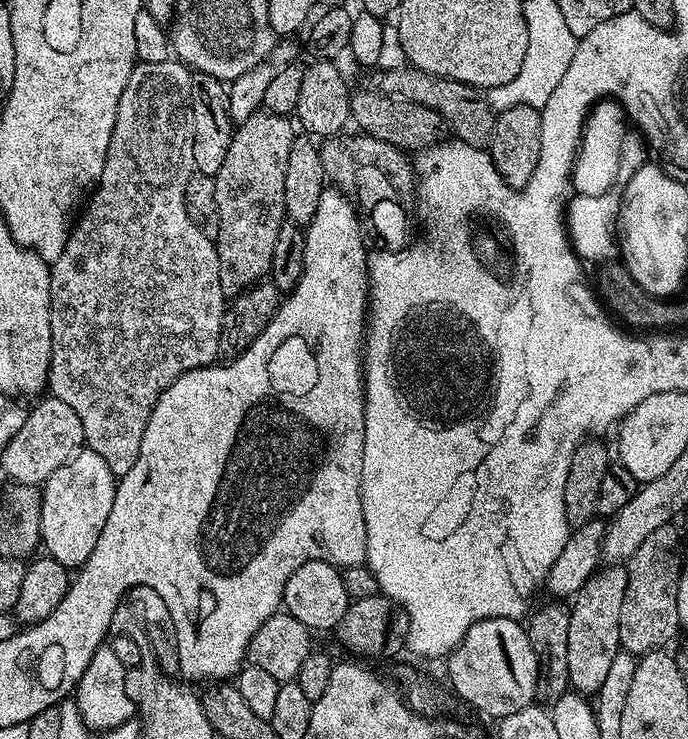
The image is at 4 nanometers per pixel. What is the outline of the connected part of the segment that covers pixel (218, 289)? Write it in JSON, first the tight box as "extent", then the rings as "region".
{"extent":[47,58,226,478],"region":[[[175,58],[166,62],[137,63],[126,82],[126,90],[122,90],[122,98],[118,98],[118,114],[114,122],[114,130],[110,138],[108,153],[102,166],[100,183],[96,185],[87,201],[86,207],[79,213],[71,234],[68,235],[66,250],[51,261],[52,277],[50,278],[50,334],[52,335],[52,353],[50,354],[50,370],[48,371],[47,391],[56,396],[74,414],[78,414],[78,422],[82,422],[82,434],[87,451],[98,454],[106,466],[117,478],[126,474],[134,461],[138,459],[138,450],[142,450],[142,434],[146,434],[146,422],[150,422],[150,414],[158,402],[158,398],[182,374],[195,368],[206,368],[217,363],[220,351],[218,338],[222,330],[222,318],[226,307],[226,293],[220,281],[220,263],[214,240],[207,237],[186,214],[183,195],[186,184],[196,171],[194,162],[194,106],[190,98],[190,82],[192,72],[188,65],[181,64]]]}

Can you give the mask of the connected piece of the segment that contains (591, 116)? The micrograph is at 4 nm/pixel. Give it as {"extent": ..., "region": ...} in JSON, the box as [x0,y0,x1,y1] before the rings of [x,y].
{"extent":[571,98,628,197],"region":[[[602,98],[589,109],[581,129],[577,156],[571,174],[571,187],[576,194],[599,197],[611,191],[619,181],[620,149],[628,131],[627,112],[614,98]]]}

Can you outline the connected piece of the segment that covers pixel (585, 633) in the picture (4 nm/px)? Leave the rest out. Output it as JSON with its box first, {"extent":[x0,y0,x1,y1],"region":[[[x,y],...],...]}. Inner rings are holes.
{"extent":[566,562,627,694],"region":[[[616,562],[609,563],[594,573],[571,601],[566,658],[570,661],[568,682],[574,693],[594,694],[602,686],[610,670],[610,662],[614,662],[616,655],[622,651],[618,638],[618,618],[622,614],[622,598],[626,598],[627,577],[627,567]]]}

